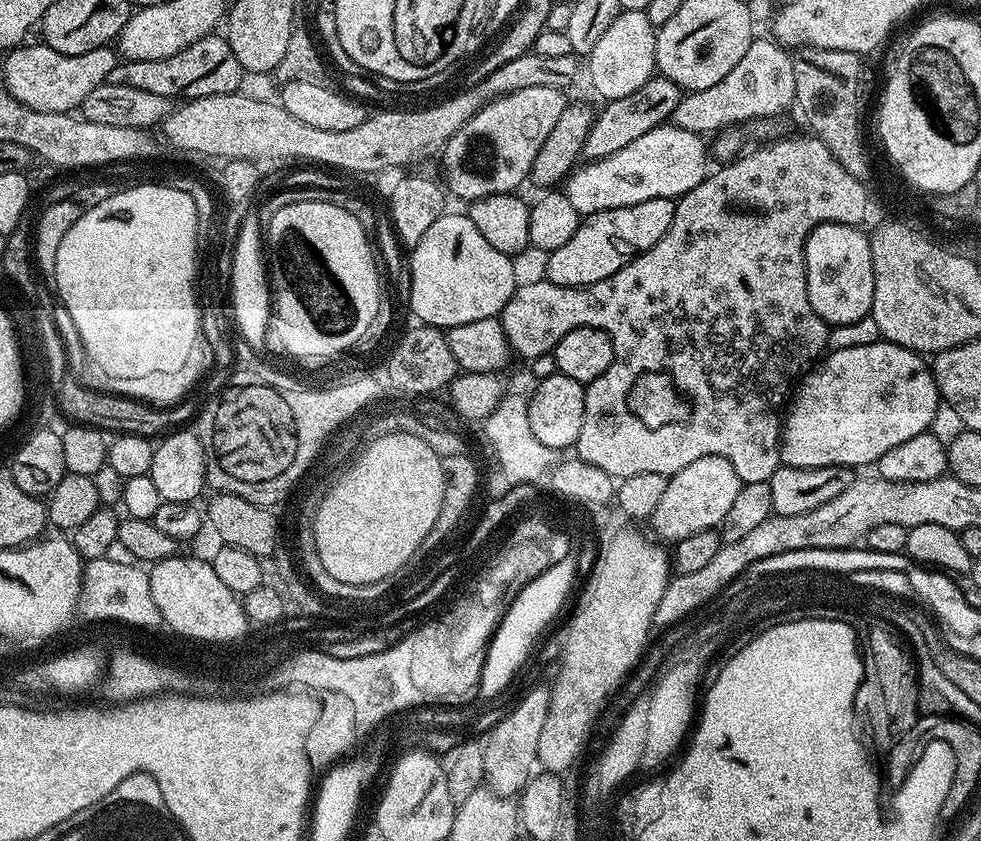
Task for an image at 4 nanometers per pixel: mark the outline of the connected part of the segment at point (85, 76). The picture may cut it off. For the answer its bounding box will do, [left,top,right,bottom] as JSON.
[3,42,118,112]

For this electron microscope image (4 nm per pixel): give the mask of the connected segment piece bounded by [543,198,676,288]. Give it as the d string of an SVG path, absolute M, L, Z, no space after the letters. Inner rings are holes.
M650 198L650 202L638 202L634 206L622 206L614 210L602 210L581 219L578 230L574 230L574 238L566 242L566 246L558 246L558 250L547 253L543 275L552 284L581 288L594 282L602 282L602 278L610 278L610 274L618 274L626 262L630 262L638 254L650 250L666 230L670 230L670 222L674 222L676 200L666 198Z

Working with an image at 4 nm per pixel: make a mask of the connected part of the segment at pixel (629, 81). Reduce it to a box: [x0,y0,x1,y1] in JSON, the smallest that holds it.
[586,10,656,101]

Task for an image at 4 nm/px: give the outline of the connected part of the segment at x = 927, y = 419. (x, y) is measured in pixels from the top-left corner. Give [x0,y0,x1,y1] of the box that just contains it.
[780,342,942,470]

